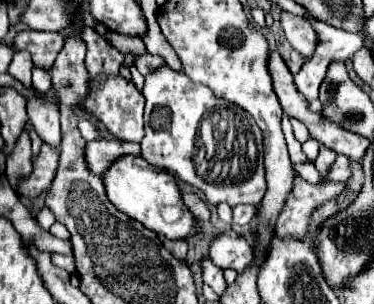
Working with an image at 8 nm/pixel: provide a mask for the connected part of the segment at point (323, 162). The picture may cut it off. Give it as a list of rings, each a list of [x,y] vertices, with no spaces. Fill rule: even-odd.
[[[321,146],[321,152],[319,152],[317,160],[315,160],[315,168],[321,172],[321,176],[325,176],[325,174],[329,172],[331,164],[335,162],[335,158],[337,158],[337,154],[335,154],[333,150],[329,150],[329,148]]]

